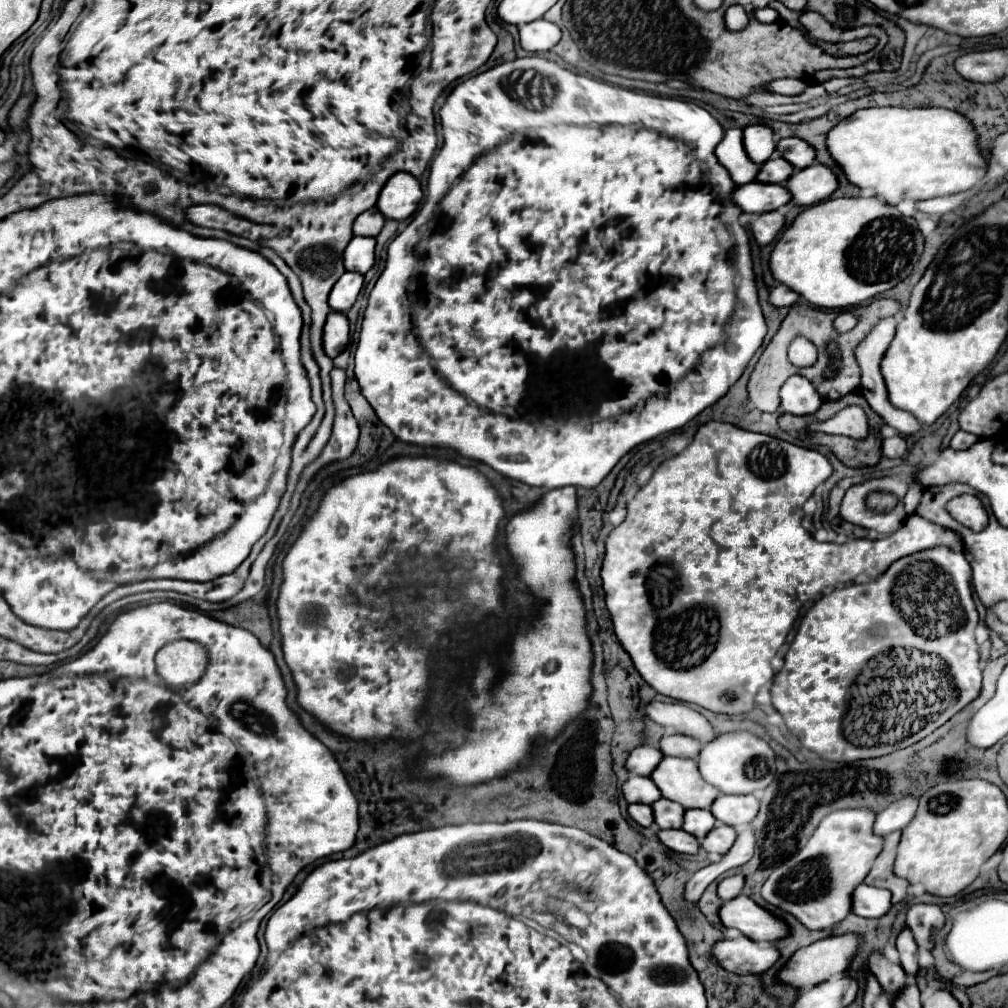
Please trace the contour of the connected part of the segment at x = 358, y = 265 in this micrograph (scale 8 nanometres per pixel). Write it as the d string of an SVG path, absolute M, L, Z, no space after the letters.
M354 236L344 250L344 268L348 272L366 274L374 264L374 246L376 238Z

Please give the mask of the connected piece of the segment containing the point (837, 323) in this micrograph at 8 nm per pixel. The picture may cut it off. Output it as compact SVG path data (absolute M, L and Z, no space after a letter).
M841 311L834 321L834 328L838 333L851 330L858 323L859 319L850 311Z

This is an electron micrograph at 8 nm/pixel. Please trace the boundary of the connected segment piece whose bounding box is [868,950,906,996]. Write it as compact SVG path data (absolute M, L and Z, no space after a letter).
M874 950L868 956L868 966L888 994L894 996L898 994L898 990L902 990L902 986L906 986L906 972L902 970L902 966L888 960L882 952Z

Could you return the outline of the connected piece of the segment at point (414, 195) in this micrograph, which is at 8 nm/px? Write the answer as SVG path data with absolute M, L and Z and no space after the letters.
M394 174L386 182L386 186L380 192L380 198L376 202L376 208L382 212L388 220L406 220L412 216L422 200L420 182L410 174Z

